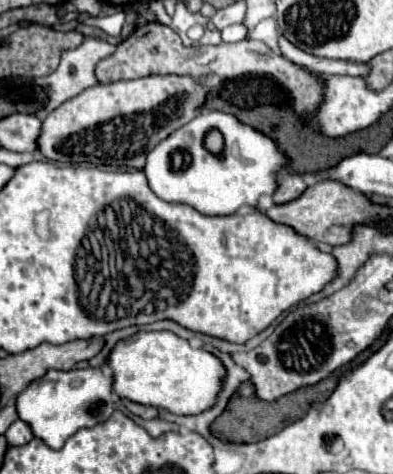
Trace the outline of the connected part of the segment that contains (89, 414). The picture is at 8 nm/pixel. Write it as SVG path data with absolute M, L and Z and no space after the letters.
M70 369L48 371L44 377L32 381L16 397L16 413L20 421L28 421L34 437L44 441L50 449L62 449L68 437L84 427L94 427L108 421L114 413L112 401L112 377L106 377L102 369Z

